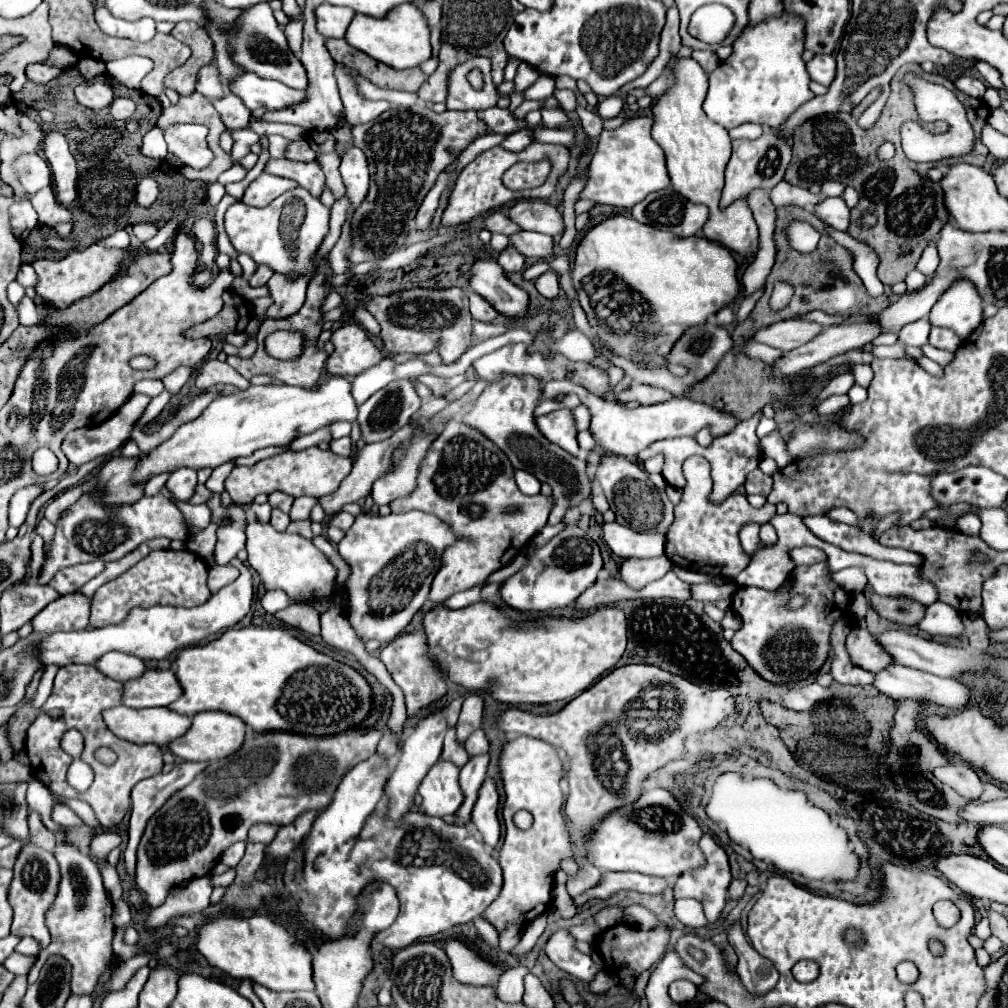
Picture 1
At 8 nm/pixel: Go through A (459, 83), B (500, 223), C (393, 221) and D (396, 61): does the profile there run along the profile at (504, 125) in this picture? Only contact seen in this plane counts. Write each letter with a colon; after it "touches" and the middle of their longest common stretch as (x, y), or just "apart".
A: touches (487, 108)
B: apart
C: touches (484, 123)
D: apart

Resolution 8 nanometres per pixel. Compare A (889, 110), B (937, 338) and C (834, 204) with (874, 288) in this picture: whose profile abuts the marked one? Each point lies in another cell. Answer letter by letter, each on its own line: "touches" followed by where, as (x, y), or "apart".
A: touches (874, 252)
B: apart
C: touches (838, 230)

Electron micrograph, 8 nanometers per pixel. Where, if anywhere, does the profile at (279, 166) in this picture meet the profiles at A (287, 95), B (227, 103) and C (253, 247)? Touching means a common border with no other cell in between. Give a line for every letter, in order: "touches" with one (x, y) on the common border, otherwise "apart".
A: apart
B: apart
C: touches (309, 190)

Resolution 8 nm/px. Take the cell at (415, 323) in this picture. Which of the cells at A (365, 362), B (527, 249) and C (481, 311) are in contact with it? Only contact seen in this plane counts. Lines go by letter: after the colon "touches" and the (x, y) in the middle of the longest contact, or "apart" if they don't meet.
A: touches (382, 350)
B: apart
C: touches (468, 306)

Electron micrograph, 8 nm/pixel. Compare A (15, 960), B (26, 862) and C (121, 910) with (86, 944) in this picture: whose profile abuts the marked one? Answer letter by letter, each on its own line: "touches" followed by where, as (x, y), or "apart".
A: touches (31, 966)
B: touches (52, 901)
C: touches (112, 916)

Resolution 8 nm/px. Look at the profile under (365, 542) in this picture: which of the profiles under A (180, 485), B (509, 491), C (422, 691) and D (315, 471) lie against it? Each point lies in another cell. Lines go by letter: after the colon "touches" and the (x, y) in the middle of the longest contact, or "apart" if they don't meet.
A: apart
B: touches (444, 549)
C: touches (393, 639)
D: apart

